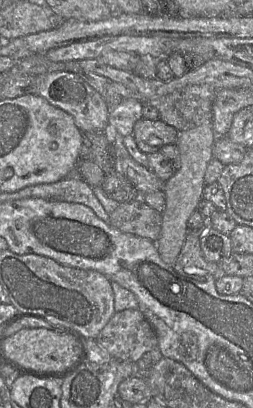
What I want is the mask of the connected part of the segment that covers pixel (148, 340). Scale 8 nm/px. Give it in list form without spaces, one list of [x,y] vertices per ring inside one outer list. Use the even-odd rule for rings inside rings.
[[[138,308],[116,312],[95,340],[122,361],[137,362],[145,353],[158,348],[157,335]]]

